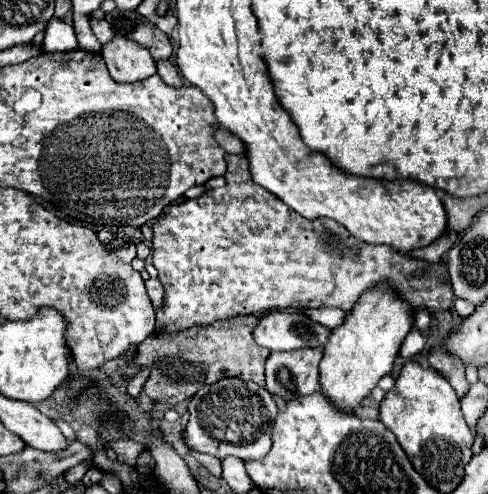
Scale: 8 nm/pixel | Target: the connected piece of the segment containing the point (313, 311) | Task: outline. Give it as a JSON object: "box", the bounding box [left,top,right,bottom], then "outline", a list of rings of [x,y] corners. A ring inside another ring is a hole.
{"box":[303,308,345,330],"outline":[[[307,308],[307,310],[303,310],[303,314],[309,320],[313,320],[325,328],[331,328],[331,330],[341,326],[343,318],[345,318],[345,312],[341,312],[339,308]]]}

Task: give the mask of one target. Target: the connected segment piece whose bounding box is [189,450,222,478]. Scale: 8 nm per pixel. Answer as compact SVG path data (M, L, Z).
M189 450L189 453L197 459L213 476L221 478L222 466L221 460L211 455Z

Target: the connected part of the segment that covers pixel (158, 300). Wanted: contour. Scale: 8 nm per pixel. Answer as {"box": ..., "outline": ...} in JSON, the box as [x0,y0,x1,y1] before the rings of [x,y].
{"box":[145,278,165,310],"outline":[[[149,278],[145,282],[145,288],[147,288],[147,296],[149,296],[149,300],[151,300],[151,304],[153,304],[155,310],[159,310],[161,306],[165,306],[165,288],[159,282],[159,278]]]}

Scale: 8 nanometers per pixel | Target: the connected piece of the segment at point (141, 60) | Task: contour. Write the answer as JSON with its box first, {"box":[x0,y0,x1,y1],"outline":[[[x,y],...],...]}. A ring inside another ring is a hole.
{"box":[101,38,157,84],"outline":[[[113,38],[109,44],[103,44],[101,56],[111,78],[121,84],[133,84],[157,72],[149,50],[127,38]]]}

